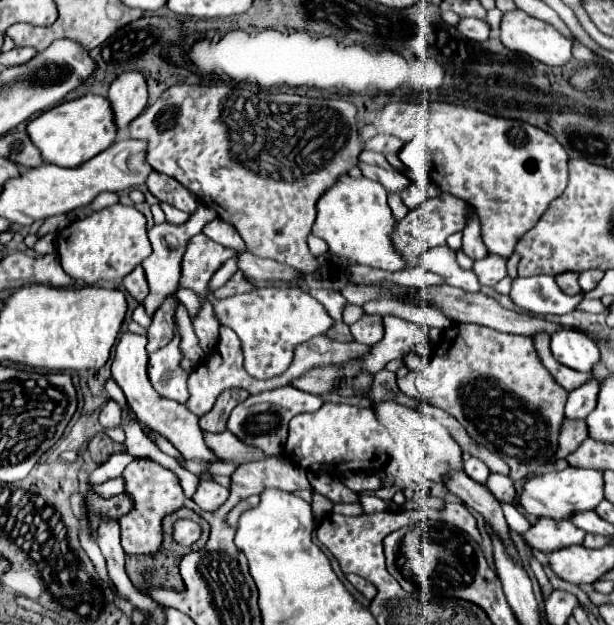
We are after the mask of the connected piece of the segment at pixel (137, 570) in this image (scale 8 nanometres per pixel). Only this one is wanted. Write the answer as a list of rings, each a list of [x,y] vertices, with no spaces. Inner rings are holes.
[[[163,533],[163,543],[157,553],[135,557],[127,555],[125,569],[138,590],[162,587],[181,591],[185,585],[179,575],[179,561],[189,551],[193,551],[193,547],[181,547],[169,533]]]

